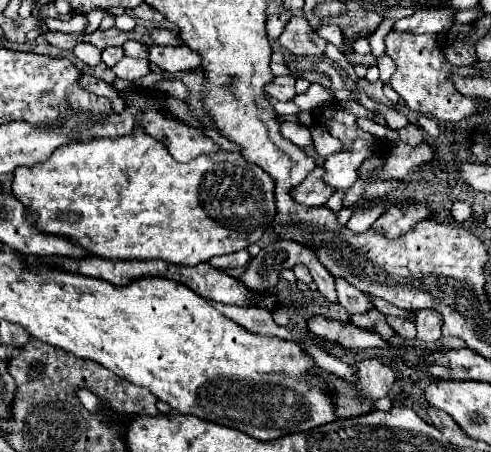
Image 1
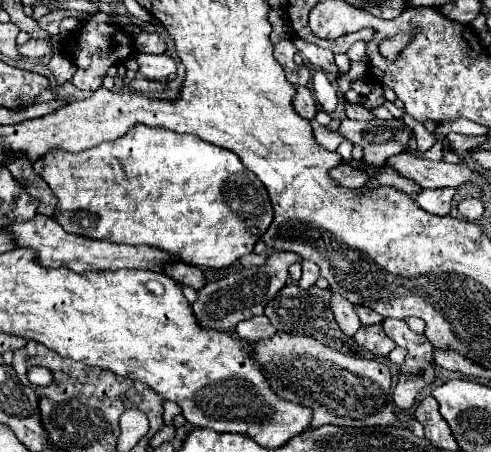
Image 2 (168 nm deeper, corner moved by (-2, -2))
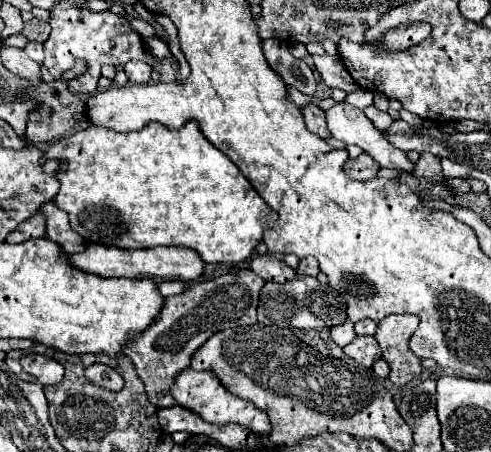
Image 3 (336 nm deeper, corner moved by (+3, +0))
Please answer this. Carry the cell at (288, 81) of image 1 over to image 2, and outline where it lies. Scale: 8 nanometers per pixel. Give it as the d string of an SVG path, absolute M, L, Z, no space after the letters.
M294 86L296 88L296 94L294 94L294 100L292 100L292 104L294 104L294 110L302 116L302 118L306 118L306 120L312 120L314 118L314 114L316 114L316 102L314 102L314 98L312 98L312 92L306 88L306 86Z

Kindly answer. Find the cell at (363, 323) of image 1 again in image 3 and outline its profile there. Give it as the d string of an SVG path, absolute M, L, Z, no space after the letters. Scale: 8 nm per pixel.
M357 336L349 346L343 348L343 352L365 368L371 368L381 358L381 348L373 336Z

